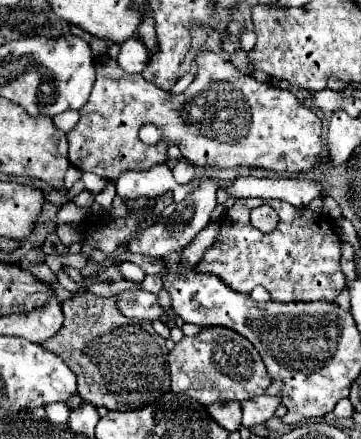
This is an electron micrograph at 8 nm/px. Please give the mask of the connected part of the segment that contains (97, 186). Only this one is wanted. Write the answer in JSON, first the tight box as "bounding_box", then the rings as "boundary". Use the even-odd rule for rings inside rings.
{"bounding_box":[82,173,106,195],"boundary":[[[84,173],[84,175],[82,175],[82,181],[84,181],[86,189],[88,189],[92,195],[98,195],[98,193],[104,191],[104,187],[106,187],[106,181],[100,179],[100,177],[94,175],[94,173]]]}

